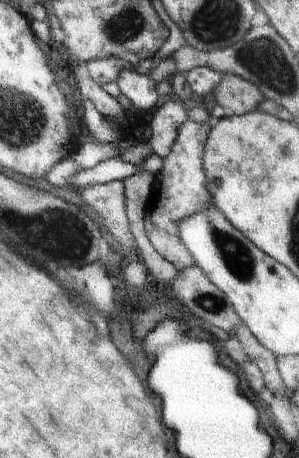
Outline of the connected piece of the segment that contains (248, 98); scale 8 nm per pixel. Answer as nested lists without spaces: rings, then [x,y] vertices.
[[[237,74],[223,75],[222,84],[214,92],[218,103],[227,109],[232,109],[233,113],[240,116],[259,111],[267,99],[261,88]]]

